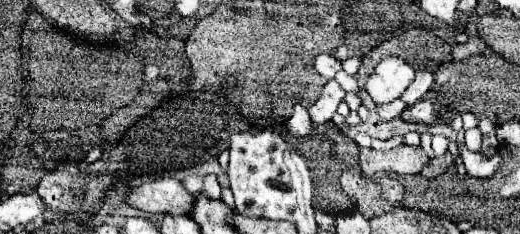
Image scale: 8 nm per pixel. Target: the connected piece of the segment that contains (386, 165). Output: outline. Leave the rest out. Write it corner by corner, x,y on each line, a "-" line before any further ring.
398,146
388,152
378,152
372,148
360,150
360,168
364,168
366,176
374,176
376,172
396,172
396,174
418,174
430,158
418,146

